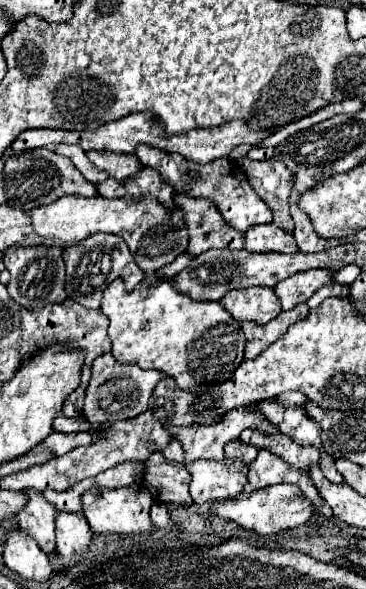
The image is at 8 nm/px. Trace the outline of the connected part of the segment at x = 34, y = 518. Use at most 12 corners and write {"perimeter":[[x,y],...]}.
{"perimeter":[[41,492],[17,516],[45,554],[57,550],[53,506]]}

